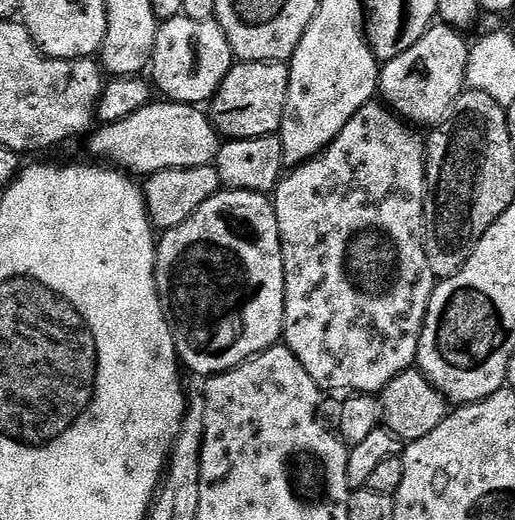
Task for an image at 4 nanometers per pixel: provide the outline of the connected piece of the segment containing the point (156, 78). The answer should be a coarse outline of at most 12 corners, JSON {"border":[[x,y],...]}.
{"border":[[216,20],[158,25],[151,82],[208,103],[234,64]]}

